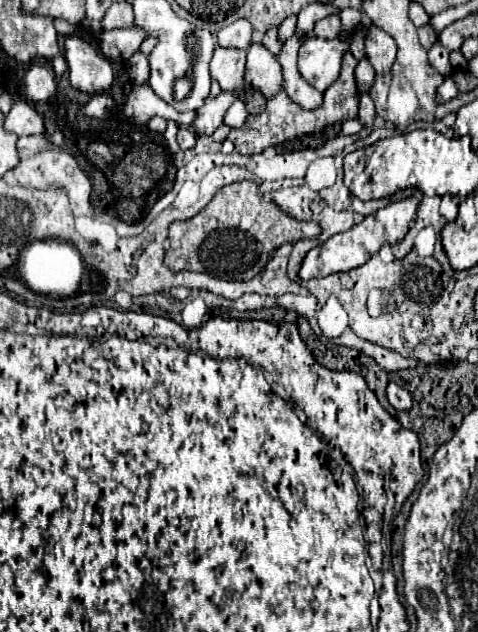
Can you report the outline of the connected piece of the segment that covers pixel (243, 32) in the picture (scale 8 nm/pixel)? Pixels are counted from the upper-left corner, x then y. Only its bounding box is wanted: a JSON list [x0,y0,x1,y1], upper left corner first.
[217,18,253,50]

